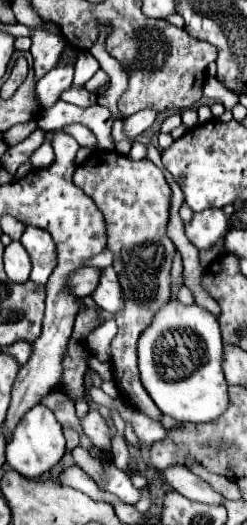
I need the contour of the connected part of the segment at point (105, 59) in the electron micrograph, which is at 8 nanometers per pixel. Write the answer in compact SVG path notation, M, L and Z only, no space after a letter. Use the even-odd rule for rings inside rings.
M99 39L97 45L91 47L91 55L99 61L101 69L111 77L111 87L107 89L107 93L103 93L103 95L99 97L97 103L109 107L111 113L113 113L113 117L119 119L117 101L121 99L121 95L123 95L125 89L127 89L127 71L125 71L125 67L123 67L123 63L119 63L117 59L113 59L113 57L103 49L101 39Z

